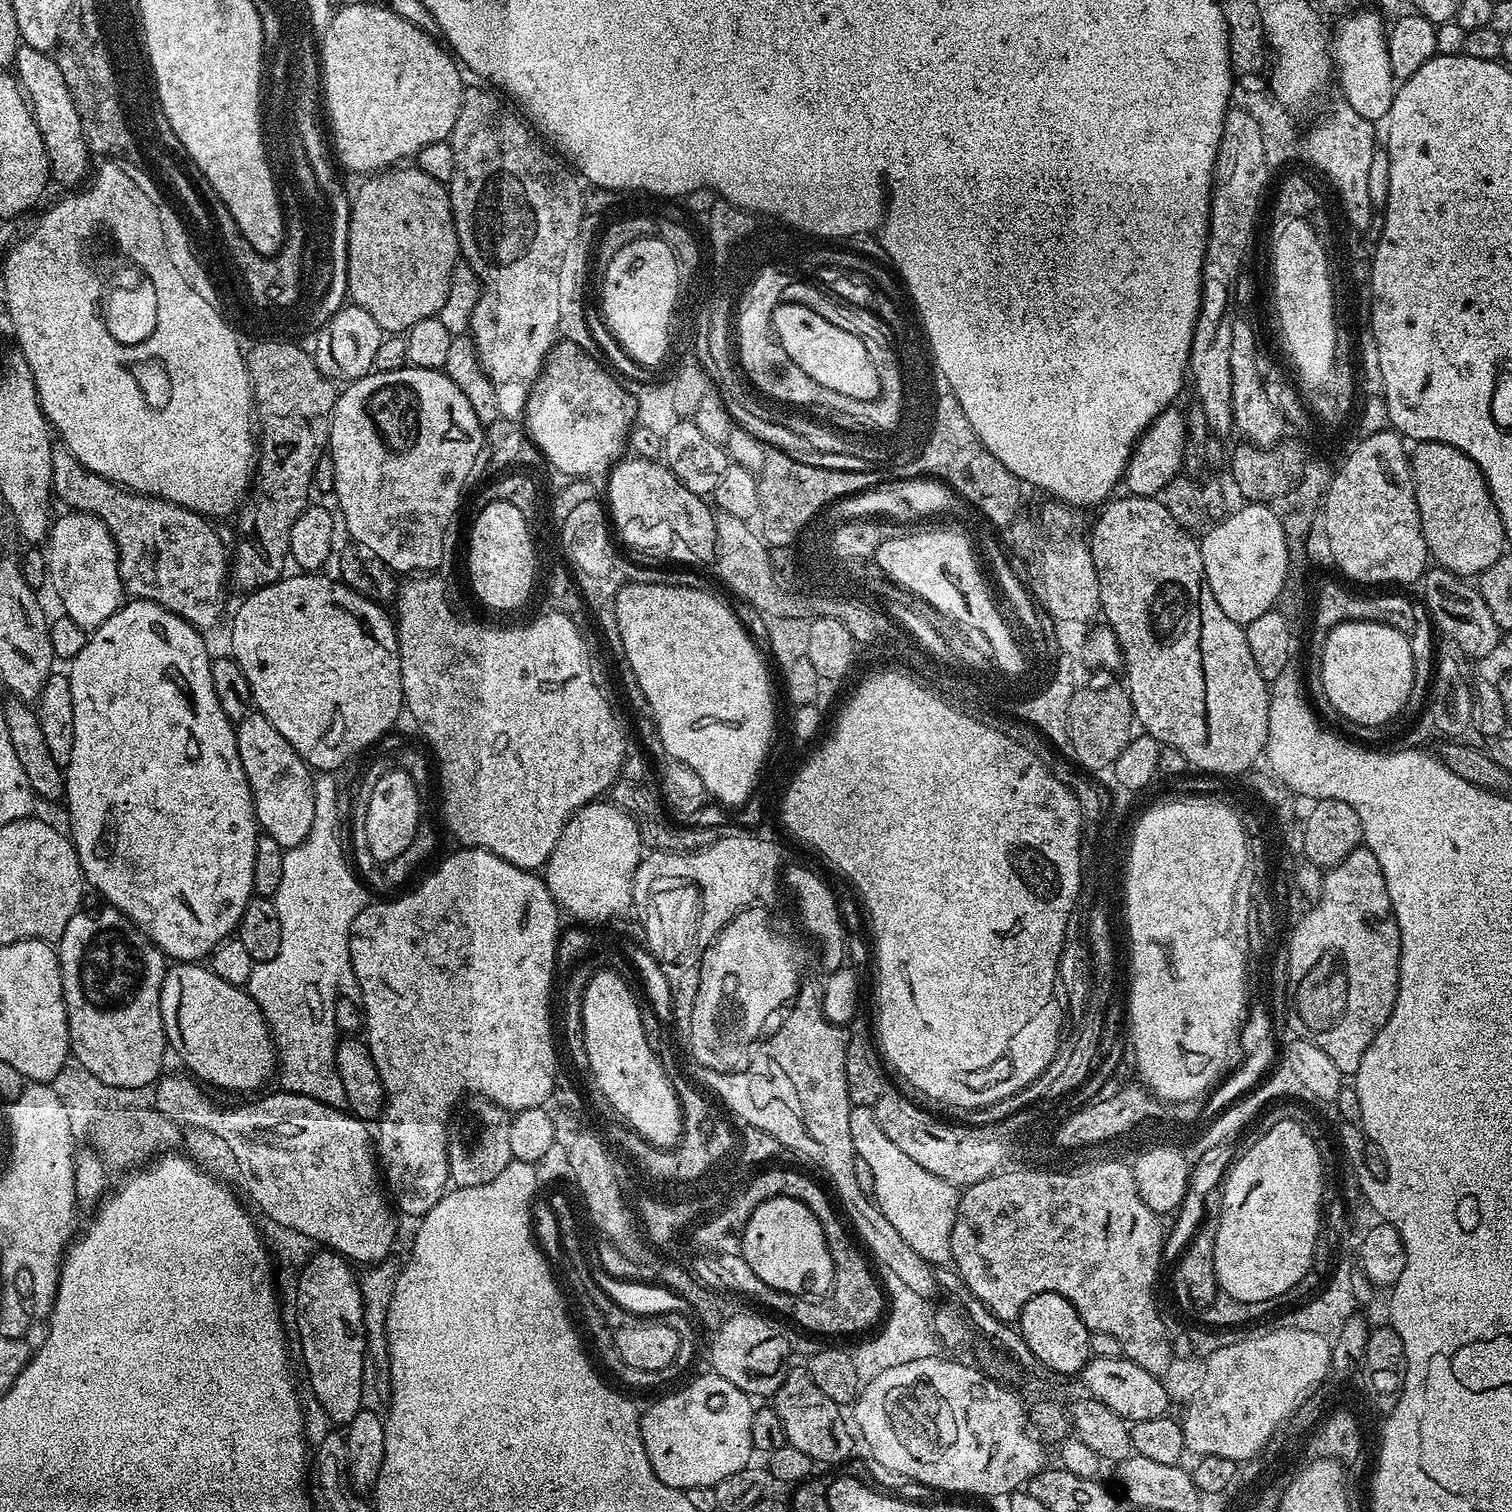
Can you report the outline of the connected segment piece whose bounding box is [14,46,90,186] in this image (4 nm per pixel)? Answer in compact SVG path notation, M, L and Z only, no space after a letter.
M21 46L16 49L14 75L31 107L32 116L38 122L48 155L51 179L55 183L57 180L60 184L72 184L68 186L83 185L89 175L90 149L74 106L74 98L70 98L70 90L66 86L66 78L62 78L58 62L47 52Z

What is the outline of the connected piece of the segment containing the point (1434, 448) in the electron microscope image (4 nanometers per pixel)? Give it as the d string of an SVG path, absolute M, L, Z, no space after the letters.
M1420 442L1411 449L1412 482L1416 485L1416 501L1422 522L1422 534L1426 538L1429 557L1439 567L1446 568L1456 576L1479 577L1498 558L1505 555L1506 541L1502 518L1480 467L1462 450L1442 442Z

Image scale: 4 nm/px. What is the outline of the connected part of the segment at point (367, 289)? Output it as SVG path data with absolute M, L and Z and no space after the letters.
M408 166L384 170L365 179L368 181L351 197L347 213L348 296L351 303L362 306L388 334L404 334L418 322L439 317L442 302L446 302L446 294L450 294L452 267L458 263L456 224L452 220L447 187L417 166L404 167Z

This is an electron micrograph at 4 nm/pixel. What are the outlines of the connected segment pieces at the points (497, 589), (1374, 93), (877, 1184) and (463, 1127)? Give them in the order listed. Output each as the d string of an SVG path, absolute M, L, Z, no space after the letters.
M493 499L476 516L468 536L468 576L476 596L488 608L520 608L528 600L530 541L520 520L520 511L510 502Z
M1352 10L1347 13L1348 16L1345 18L1344 21L1341 22L1340 25L1337 26L1336 28L1336 33L1333 34L1331 33L1330 36L1330 51L1332 54L1332 59L1334 61L1334 72L1335 75L1338 77L1338 84L1340 80L1340 88L1342 91L1344 91L1344 96L1343 98L1346 101L1346 104L1355 110L1358 114L1362 116L1364 119L1368 119L1373 122L1380 122L1387 117L1388 111L1390 110L1390 106L1392 105L1392 99L1396 97L1396 88L1394 87L1394 77L1392 74L1392 71L1390 70L1390 54L1388 53L1388 37L1386 35L1386 20L1384 24L1384 20L1379 11L1376 10L1371 10L1372 12L1356 12L1357 10Z
M857 1104L850 1110L850 1142L854 1142L854 1150L858 1150L863 1156L862 1162L870 1166L870 1174L874 1174L874 1190L871 1195L874 1197L876 1207L882 1214L886 1214L890 1226L894 1226L894 1230L902 1234L902 1242L906 1242L906 1246L914 1249L914 1254L918 1254L929 1264L939 1266L945 1263L947 1265L952 1258L950 1234L956 1217L957 1186L936 1177L929 1170L924 1170L904 1151L898 1150L898 1146L890 1142L879 1128L873 1109L869 1105Z
M469 1095L453 1111L448 1125L448 1179L455 1187L469 1188L470 1186L486 1186L486 1182L494 1182L502 1170L511 1162L510 1156L510 1126L512 1116L508 1109L500 1108L493 1100L484 1096Z

